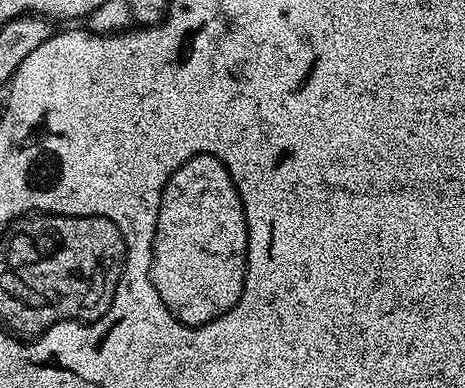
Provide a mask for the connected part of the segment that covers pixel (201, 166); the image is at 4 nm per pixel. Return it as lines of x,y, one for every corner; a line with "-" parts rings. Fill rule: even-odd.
197,154
171,175
161,194
156,234
149,251
149,275
164,306
184,326
205,326
239,300
246,278
245,209
230,173
217,157

